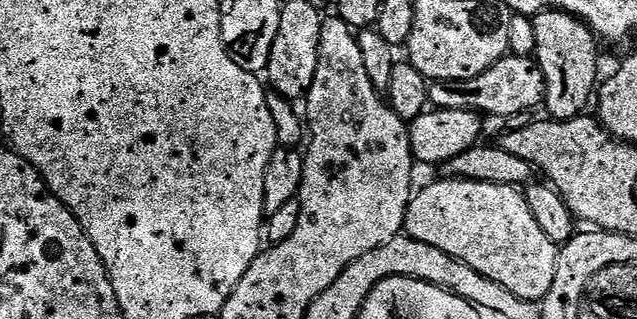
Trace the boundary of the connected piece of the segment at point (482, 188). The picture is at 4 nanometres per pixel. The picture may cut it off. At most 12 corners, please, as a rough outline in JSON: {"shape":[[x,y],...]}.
{"shape":[[452,177],[404,234],[544,300],[559,247],[518,188]]}

